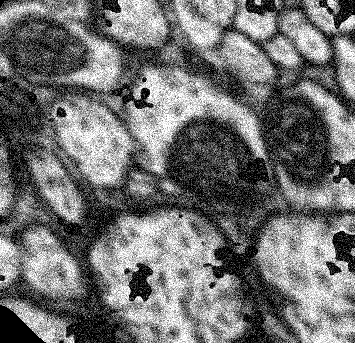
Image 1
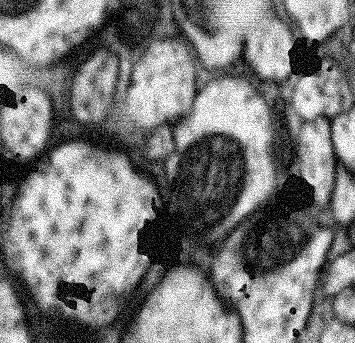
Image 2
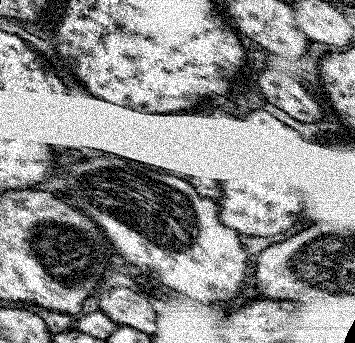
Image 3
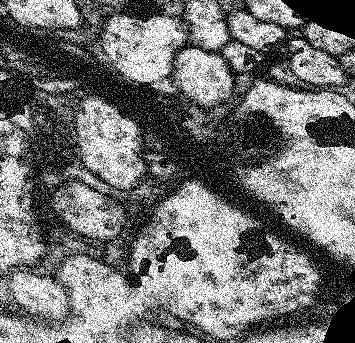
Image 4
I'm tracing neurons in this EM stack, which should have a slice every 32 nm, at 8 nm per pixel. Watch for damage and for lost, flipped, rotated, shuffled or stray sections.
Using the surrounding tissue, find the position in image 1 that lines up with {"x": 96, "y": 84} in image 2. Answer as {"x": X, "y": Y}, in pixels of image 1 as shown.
{"x": 55, "y": 181}

